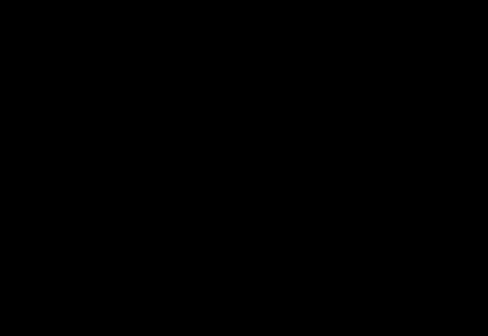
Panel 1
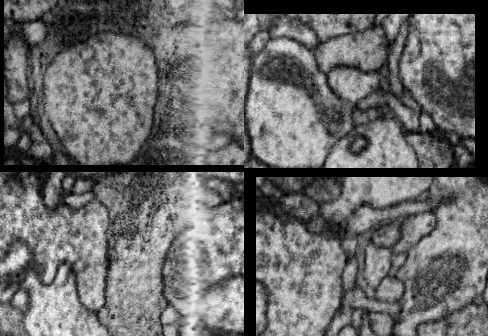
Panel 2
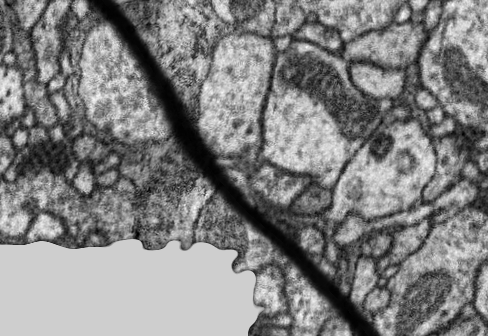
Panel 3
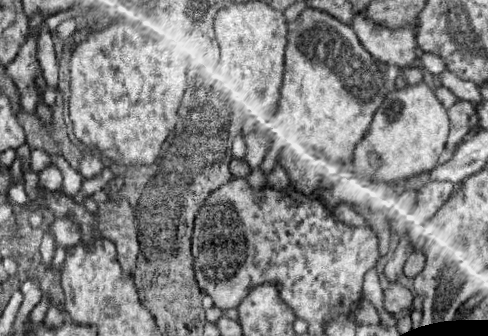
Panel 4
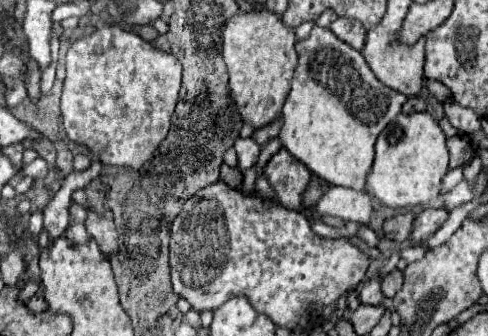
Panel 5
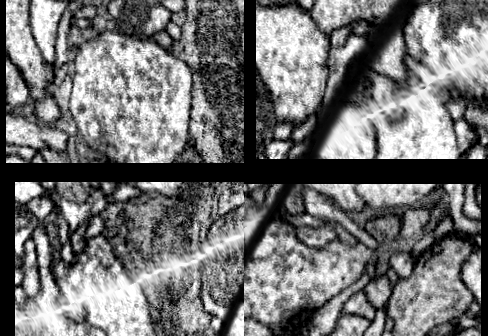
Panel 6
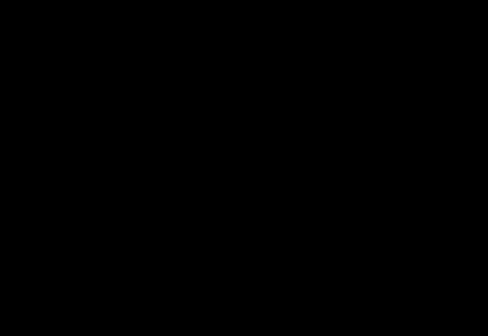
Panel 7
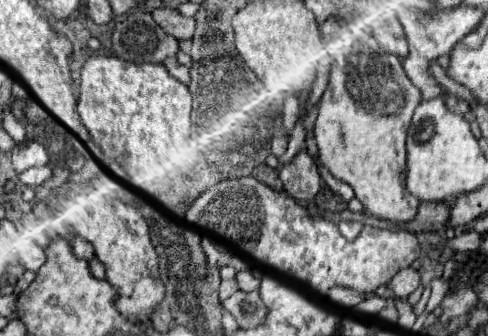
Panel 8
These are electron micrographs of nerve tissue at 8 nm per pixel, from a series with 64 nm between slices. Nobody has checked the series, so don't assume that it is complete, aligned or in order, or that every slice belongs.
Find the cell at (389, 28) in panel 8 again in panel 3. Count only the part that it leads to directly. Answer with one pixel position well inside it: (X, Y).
(326, 38)

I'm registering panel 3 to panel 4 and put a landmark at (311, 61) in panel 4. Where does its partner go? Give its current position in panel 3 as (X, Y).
(301, 93)

